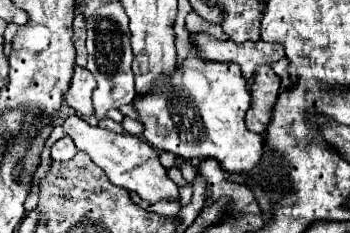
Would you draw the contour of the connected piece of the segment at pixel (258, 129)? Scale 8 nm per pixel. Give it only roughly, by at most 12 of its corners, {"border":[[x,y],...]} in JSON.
{"border":[[258,66],[246,126],[264,134],[280,94],[272,66]]}

